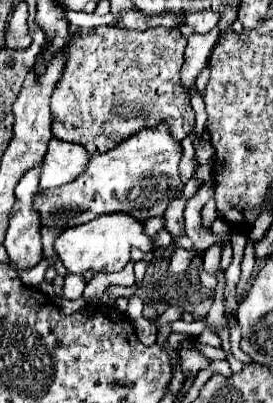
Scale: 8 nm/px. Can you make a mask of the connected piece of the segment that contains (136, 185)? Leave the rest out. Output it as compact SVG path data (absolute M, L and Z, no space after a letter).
M167 123L141 129L127 141L119 143L105 155L95 155L87 173L71 185L45 189L35 199L35 209L41 213L41 225L45 227L75 227L83 225L103 213L125 211L141 221L163 215L167 205L175 199L181 175L179 161L183 157L181 141L177 141Z

